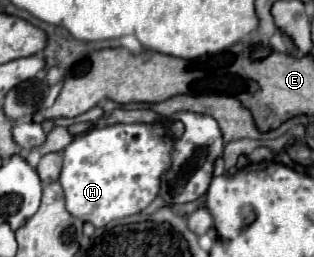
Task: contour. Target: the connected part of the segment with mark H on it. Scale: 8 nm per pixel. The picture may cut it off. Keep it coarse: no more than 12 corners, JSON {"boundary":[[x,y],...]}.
{"boundary":[[162,123],[74,137],[58,183],[94,227],[158,195],[174,139]]}

